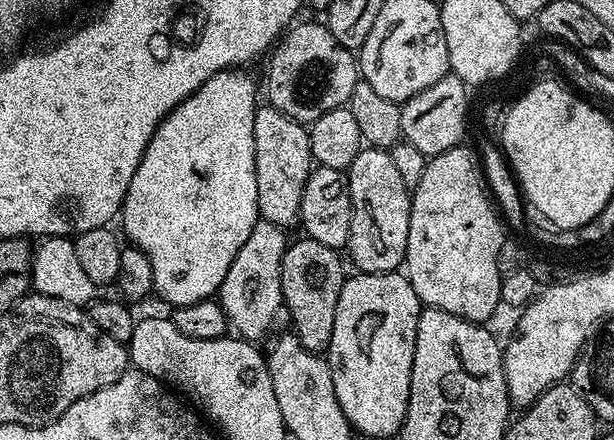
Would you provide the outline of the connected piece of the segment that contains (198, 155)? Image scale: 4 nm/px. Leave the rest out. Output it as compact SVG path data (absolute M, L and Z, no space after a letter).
M231 69L208 77L208 81L204 81L204 85L200 85L200 89L196 89L194 95L190 95L180 105L176 105L176 109L172 109L168 117L164 117L152 141L148 141L148 149L144 149L144 157L136 169L136 174L132 177L132 185L128 185L128 193L122 202L120 220L122 219L122 227L130 238L127 240L148 257L152 265L154 291L164 302L170 303L171 308L191 307L193 303L217 296L219 289L222 288L224 277L228 277L228 269L232 261L236 261L236 253L240 253L240 245L248 241L248 233L252 233L252 229L260 218L256 193L256 149L254 148L254 113L260 100L254 92L253 81L245 75L246 73L242 69Z

